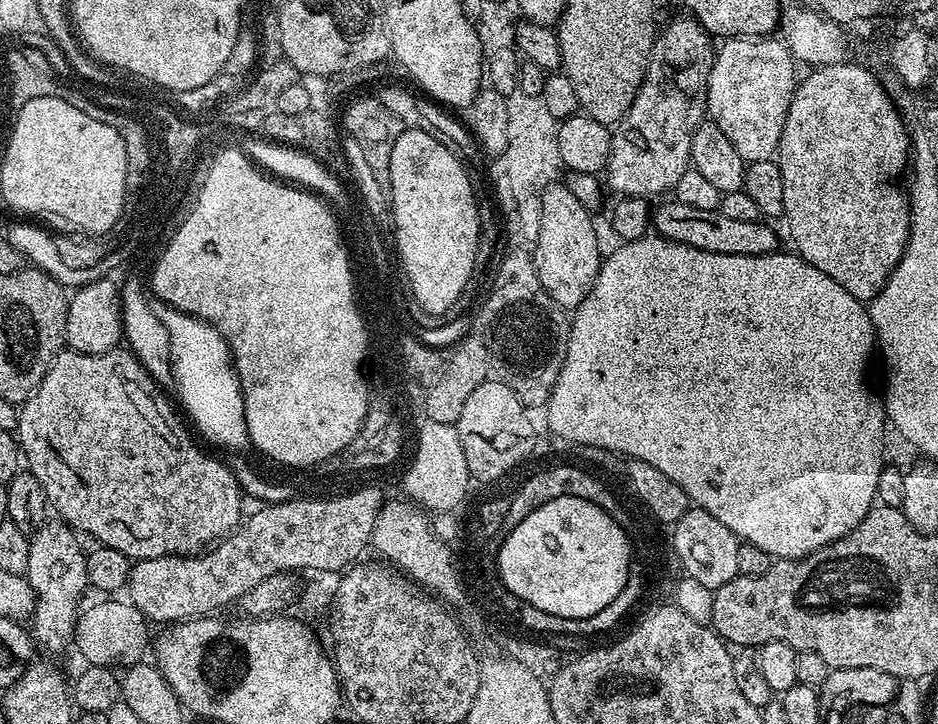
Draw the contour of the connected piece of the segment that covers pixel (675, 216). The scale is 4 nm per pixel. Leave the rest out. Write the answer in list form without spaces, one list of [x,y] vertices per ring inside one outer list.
[[[669,199],[669,204],[664,204],[660,209],[654,212],[654,232],[655,235],[665,236],[667,240],[682,242],[686,246],[694,246],[698,250],[706,250],[710,254],[734,254],[735,256],[761,256],[777,251],[776,232],[771,228],[771,223],[763,219],[754,222],[737,222],[731,218],[726,218],[719,210],[711,212],[710,210],[698,210],[694,206],[686,206],[676,199]]]

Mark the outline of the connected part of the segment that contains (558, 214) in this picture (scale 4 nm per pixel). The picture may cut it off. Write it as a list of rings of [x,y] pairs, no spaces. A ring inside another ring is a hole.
[[[563,182],[549,183],[545,187],[541,194],[541,218],[537,228],[536,252],[532,261],[538,270],[538,282],[542,282],[546,294],[550,294],[552,301],[562,310],[575,310],[584,301],[586,294],[590,294],[596,275],[600,273],[602,251],[600,252],[600,240],[596,237],[596,228],[592,225],[592,220],[593,213],[588,212],[585,206],[574,198]]]

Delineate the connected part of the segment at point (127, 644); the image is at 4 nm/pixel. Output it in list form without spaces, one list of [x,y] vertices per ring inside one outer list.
[[[108,598],[106,602],[100,602],[92,605],[88,612],[81,613],[77,617],[76,629],[73,632],[73,643],[76,644],[79,652],[85,659],[84,662],[89,665],[102,665],[104,667],[115,667],[116,664],[122,664],[121,667],[128,667],[132,664],[137,664],[141,661],[145,655],[146,646],[150,644],[150,636],[148,640],[148,628],[150,628],[149,621],[141,614],[139,610],[131,601],[122,600],[122,602],[116,600],[118,598]]]

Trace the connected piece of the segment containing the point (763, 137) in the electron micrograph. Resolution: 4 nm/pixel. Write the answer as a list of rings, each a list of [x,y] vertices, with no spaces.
[[[734,36],[723,41],[716,48],[716,61],[708,83],[707,115],[730,138],[730,143],[748,164],[759,160],[770,160],[782,138],[782,126],[786,126],[786,114],[790,110],[792,95],[798,83],[797,61],[790,53],[785,41],[772,36]]]

